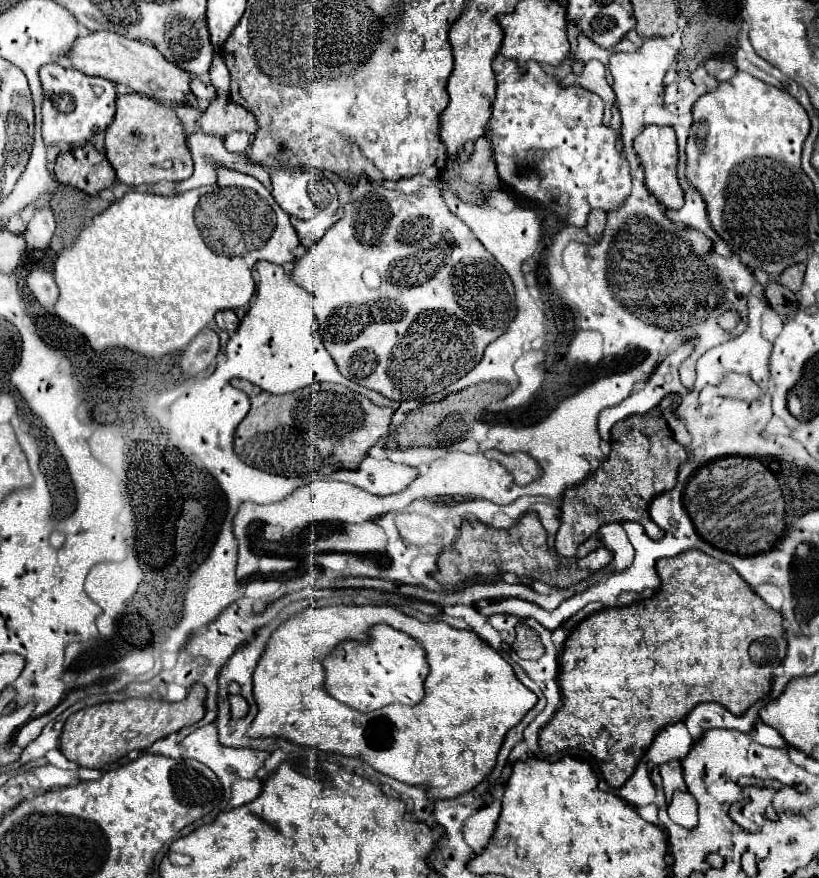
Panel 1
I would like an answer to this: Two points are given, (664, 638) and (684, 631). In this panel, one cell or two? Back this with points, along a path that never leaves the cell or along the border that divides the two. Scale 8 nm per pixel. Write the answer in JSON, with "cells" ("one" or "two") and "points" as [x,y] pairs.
{"cells":"one","points":[[671,632]]}

